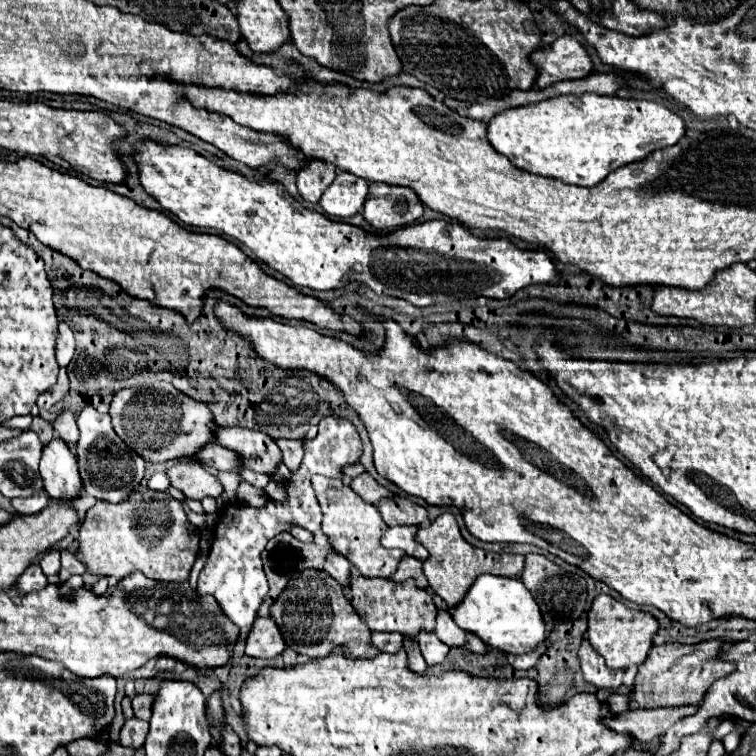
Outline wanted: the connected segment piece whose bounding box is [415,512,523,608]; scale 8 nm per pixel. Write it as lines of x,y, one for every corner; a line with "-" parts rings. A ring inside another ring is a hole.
443,512
437,516
429,526
423,526
417,536
417,542
421,542
429,550
429,558
423,562
423,572
429,580
429,588
443,598
443,602
453,608
459,604
459,600
465,596
469,586
479,574
497,574
497,576
509,576
519,578
523,572
523,556
511,554
511,552
485,552
481,548
471,546
463,540
459,526
451,512

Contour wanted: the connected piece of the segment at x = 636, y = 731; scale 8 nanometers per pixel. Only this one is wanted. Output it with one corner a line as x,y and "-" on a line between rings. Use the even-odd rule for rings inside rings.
697,706
681,708
653,708
653,710
625,710
615,718
605,718
605,726
619,734
633,734
639,742
651,742
661,732
667,732
683,716
695,714

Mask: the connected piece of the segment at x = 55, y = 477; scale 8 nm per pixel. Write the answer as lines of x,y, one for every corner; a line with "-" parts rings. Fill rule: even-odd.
51,440
43,448
39,470
43,486
53,500
75,500
81,496
77,456
63,440

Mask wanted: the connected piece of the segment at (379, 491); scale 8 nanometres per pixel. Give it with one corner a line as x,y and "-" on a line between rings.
367,472
361,474
361,476
357,476
357,478
353,478
353,480
351,480
351,488
353,488
365,502
375,504
375,506
377,506
379,500
393,496
387,488
383,488
381,484
377,484
377,480
375,480
373,476
369,476

